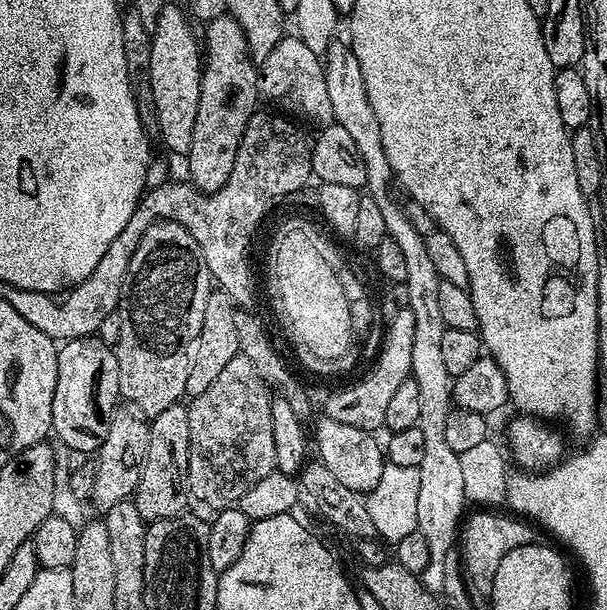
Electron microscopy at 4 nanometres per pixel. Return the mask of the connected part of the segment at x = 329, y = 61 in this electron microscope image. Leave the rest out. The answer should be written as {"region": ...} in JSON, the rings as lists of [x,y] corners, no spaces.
{"region":[[[334,38],[323,53],[323,67],[327,82],[327,102],[331,106],[332,123],[343,126],[351,134],[359,155],[367,166],[365,188],[383,214],[383,223],[387,225],[386,237],[399,245],[399,251],[407,265],[407,278],[403,285],[407,290],[405,304],[415,318],[415,334],[411,345],[411,378],[419,385],[420,409],[417,428],[423,430],[423,462],[419,462],[419,496],[416,503],[418,510],[417,532],[427,546],[429,561],[420,572],[421,584],[429,592],[440,594],[443,590],[443,578],[446,574],[446,555],[455,548],[466,515],[467,501],[464,494],[460,452],[451,450],[447,443],[447,414],[454,408],[452,376],[443,363],[441,343],[446,327],[439,307],[439,286],[442,278],[431,263],[431,254],[427,254],[425,237],[417,232],[407,218],[404,207],[397,205],[389,197],[389,187],[394,187],[395,177],[391,162],[387,162],[387,150],[383,150],[383,138],[379,134],[379,118],[371,110],[367,98],[367,86],[363,82],[363,70],[359,58],[355,58],[352,47],[344,39]]]}

